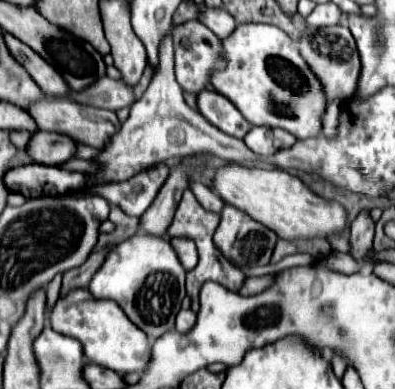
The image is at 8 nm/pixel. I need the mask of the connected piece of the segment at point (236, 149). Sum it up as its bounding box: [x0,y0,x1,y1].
[94,26,258,182]

